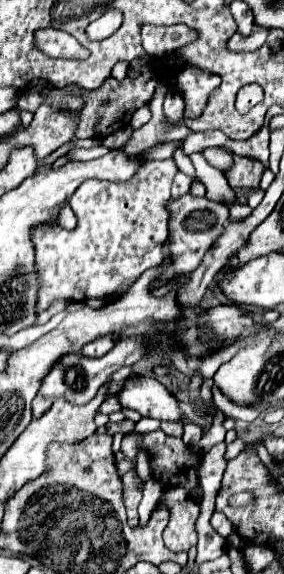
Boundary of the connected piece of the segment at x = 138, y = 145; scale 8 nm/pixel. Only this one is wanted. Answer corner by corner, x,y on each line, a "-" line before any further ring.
161,85
157,87
153,99
149,101
151,107
151,119
145,127
133,131
133,135
129,137
129,141
123,145
123,151
127,155
137,155
143,153
159,143
169,143
169,141
177,141
177,139
185,139
191,131
185,125
179,127
169,127
165,121
165,113
163,113
163,101
165,101
167,89
163,89

